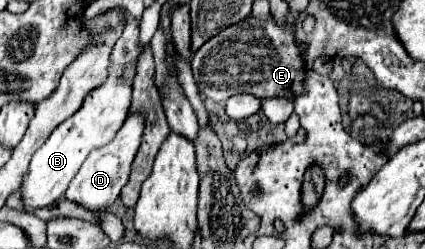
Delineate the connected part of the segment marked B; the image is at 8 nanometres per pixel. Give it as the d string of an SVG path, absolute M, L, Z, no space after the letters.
M127 20L123 36L113 48L113 72L109 72L109 80L101 88L89 92L81 110L67 118L63 124L59 124L53 130L53 134L45 140L45 144L33 154L29 172L23 176L21 184L21 202L25 212L33 212L35 208L45 208L57 202L65 194L65 188L79 172L89 152L105 146L119 132L131 104L131 84L123 80L123 70L125 64L135 62L141 56L141 52L143 48L139 48L139 24L135 20Z

